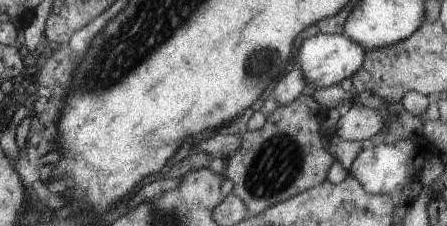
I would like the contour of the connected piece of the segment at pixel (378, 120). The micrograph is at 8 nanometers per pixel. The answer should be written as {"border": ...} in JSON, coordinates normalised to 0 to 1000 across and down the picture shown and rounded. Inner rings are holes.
{"border":[[[785,460],[756,540],[747,540],[747,593],[765,619],[826,619],[852,584],[859,553],[859,527],[843,487],[808,460]]]}

